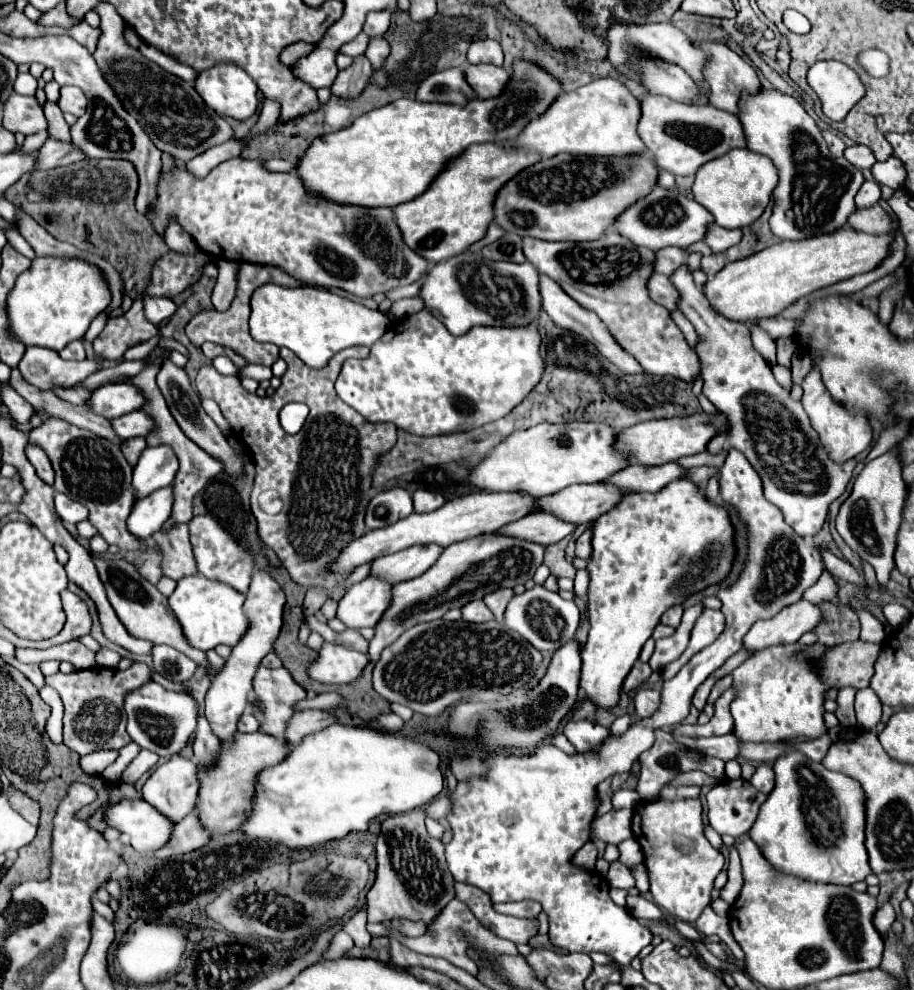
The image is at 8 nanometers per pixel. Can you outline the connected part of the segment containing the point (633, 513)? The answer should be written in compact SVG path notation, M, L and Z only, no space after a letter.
M676 479L672 483L668 483L662 491L658 493L636 493L636 495L628 495L624 497L616 507L612 507L608 513L600 515L596 521L592 521L592 555L588 557L588 575L590 575L590 585L588 585L588 619L590 619L590 633L588 633L588 641L584 645L582 651L582 675L580 675L580 687L586 691L586 695L600 707L612 707L618 703L618 693L622 687L624 677L630 673L632 665L636 663L644 643L652 637L654 627L660 623L660 617L664 615L664 611L668 611L674 605L682 605L690 595L704 591L710 585L716 585L720 581L724 581L734 565L736 559L736 529L730 521L730 511L726 509L726 505L722 503L712 503L710 499L704 497L704 491L692 483L690 479Z

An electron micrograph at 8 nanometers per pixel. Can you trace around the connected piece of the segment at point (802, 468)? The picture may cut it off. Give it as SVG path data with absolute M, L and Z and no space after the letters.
M680 265L672 273L670 281L680 293L680 299L678 299L680 311L688 317L688 321L696 329L696 335L698 335L696 353L702 359L702 365L704 365L704 369L702 369L704 395L726 417L730 447L736 447L738 451L742 451L748 457L750 465L756 469L756 473L762 479L766 499L782 511L784 521L798 535L814 537L826 521L830 503L844 493L848 481L852 479L852 471L856 467L856 461L848 459L844 463L836 463L836 461L830 459L830 455L828 455L824 443L820 441L818 433L814 431L802 403L790 397L790 391L774 379L770 363L754 349L752 339L750 339L750 325L732 323L732 321L720 317L720 313L712 311L710 303L706 303L702 291L700 291L700 287L696 287L696 283L692 279L692 273L688 271L688 265Z

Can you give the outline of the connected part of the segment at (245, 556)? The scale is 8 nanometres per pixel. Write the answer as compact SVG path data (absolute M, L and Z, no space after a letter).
M200 515L194 517L190 523L190 539L192 539L192 549L194 557L198 563L198 571L212 581L224 581L226 585L234 587L238 593L248 593L250 585L250 575L252 575L252 553L246 551L244 545L234 541L230 533L220 527L218 521L214 521L210 515Z

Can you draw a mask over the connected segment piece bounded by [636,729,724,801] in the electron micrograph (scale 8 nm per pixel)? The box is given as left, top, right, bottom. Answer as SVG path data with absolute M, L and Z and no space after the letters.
M654 731L654 745L644 751L638 759L640 759L640 765L642 765L642 771L640 771L640 781L638 781L638 795L640 799L656 799L660 789L670 781L674 779L678 773L684 773L684 771L704 771L706 775L710 775L712 779L724 779L724 761L722 759L712 759L712 757L702 757L702 755L692 755L692 751L684 751L682 747L678 747L678 743L672 739L670 733L662 733L662 731Z

